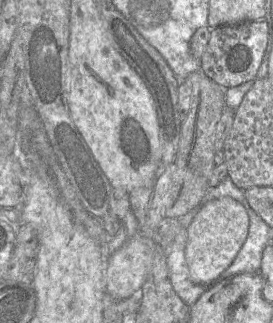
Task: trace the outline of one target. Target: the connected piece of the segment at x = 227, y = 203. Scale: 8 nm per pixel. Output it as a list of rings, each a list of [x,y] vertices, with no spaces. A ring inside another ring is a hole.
[[[230,197],[207,202],[188,227],[185,258],[192,281],[201,285],[214,284],[237,256],[248,231],[249,216],[240,202]]]

